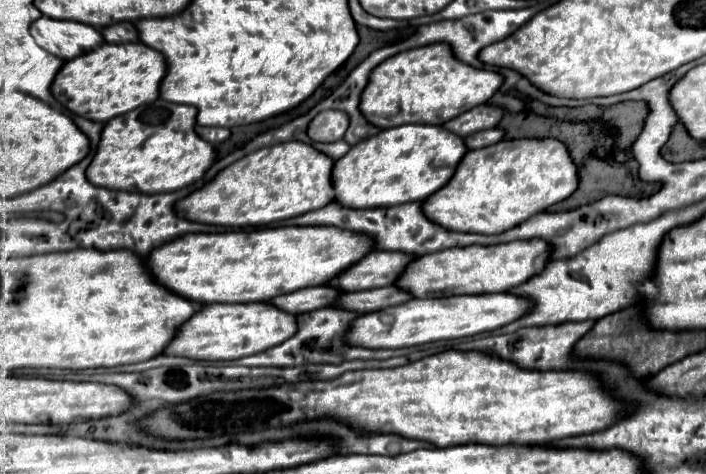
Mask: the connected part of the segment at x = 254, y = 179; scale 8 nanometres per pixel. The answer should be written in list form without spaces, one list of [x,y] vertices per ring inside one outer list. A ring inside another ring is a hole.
[[[289,141],[263,147],[225,167],[213,181],[175,203],[175,213],[195,223],[223,227],[269,225],[275,221],[303,215],[333,201],[331,189],[333,159],[307,143]]]

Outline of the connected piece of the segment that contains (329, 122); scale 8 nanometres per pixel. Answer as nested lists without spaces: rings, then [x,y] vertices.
[[[323,111],[309,123],[307,135],[313,141],[331,143],[331,141],[343,139],[345,127],[349,127],[349,123],[347,123],[345,115],[341,115],[341,111]]]

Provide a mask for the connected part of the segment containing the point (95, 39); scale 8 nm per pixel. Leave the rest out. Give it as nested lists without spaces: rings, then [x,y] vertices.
[[[39,17],[31,27],[33,39],[51,55],[69,61],[85,51],[91,51],[103,43],[103,35],[79,21],[57,21],[51,17]]]

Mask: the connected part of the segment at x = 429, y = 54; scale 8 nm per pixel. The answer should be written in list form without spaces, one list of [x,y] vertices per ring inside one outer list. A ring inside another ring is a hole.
[[[433,43],[417,49],[403,51],[387,61],[379,63],[371,75],[369,85],[361,93],[361,115],[381,129],[391,129],[407,123],[443,125],[445,121],[487,103],[489,97],[501,87],[503,77],[495,71],[473,69],[459,63],[453,51],[445,43]]]

